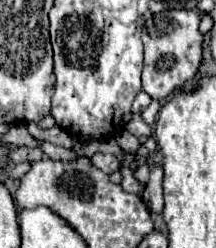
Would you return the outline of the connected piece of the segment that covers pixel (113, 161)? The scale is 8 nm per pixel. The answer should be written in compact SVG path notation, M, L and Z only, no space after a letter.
M93 154L93 164L99 168L99 170L103 170L103 172L107 172L107 174L111 174L115 168L119 168L119 162L117 162L117 158L115 156L111 156L111 154Z

